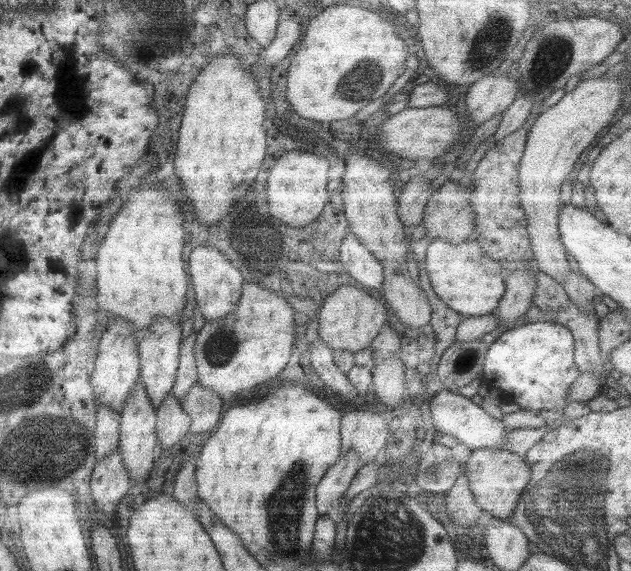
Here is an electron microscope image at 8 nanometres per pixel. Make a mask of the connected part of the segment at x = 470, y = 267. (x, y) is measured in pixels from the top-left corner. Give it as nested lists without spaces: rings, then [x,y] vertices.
[[[475,234],[458,245],[450,245],[441,239],[429,241],[425,249],[424,265],[433,293],[451,311],[465,317],[493,313],[504,292],[501,265],[481,250]]]

